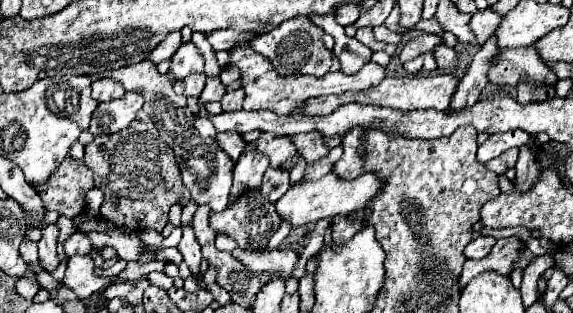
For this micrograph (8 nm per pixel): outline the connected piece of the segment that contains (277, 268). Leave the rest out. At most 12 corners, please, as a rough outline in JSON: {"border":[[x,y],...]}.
{"border":[[291,249],[249,251],[234,257],[251,272],[289,279],[299,261]]}

